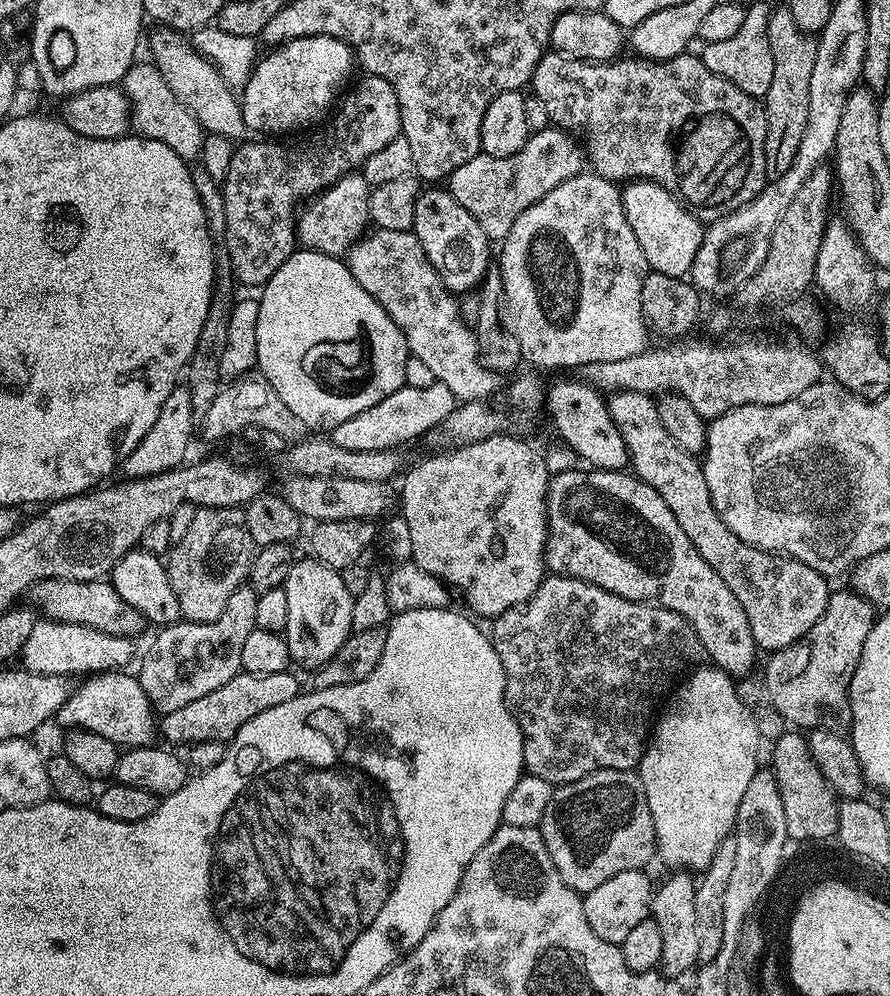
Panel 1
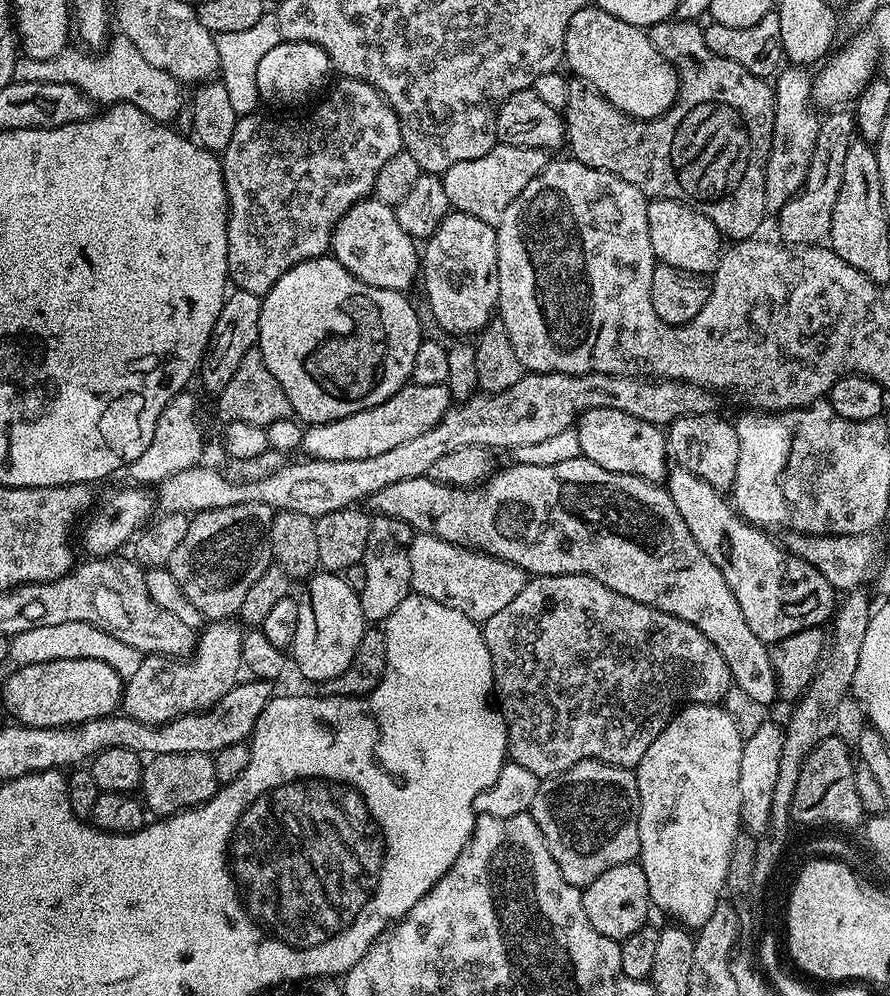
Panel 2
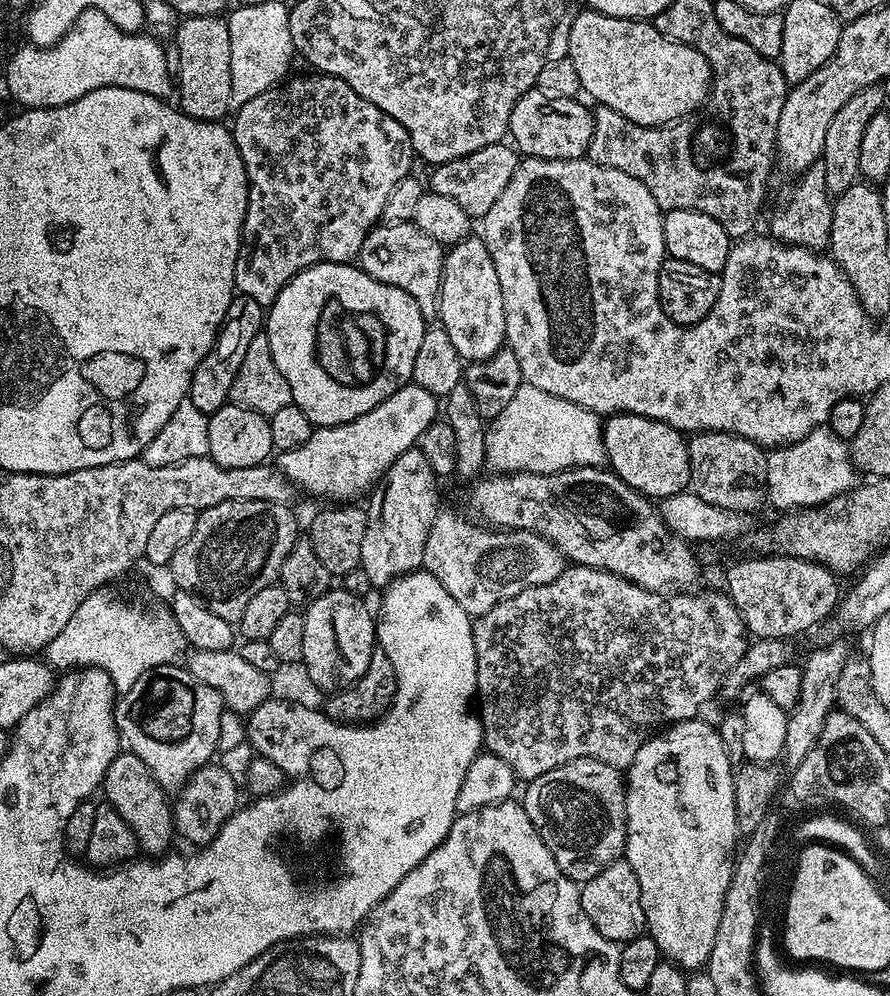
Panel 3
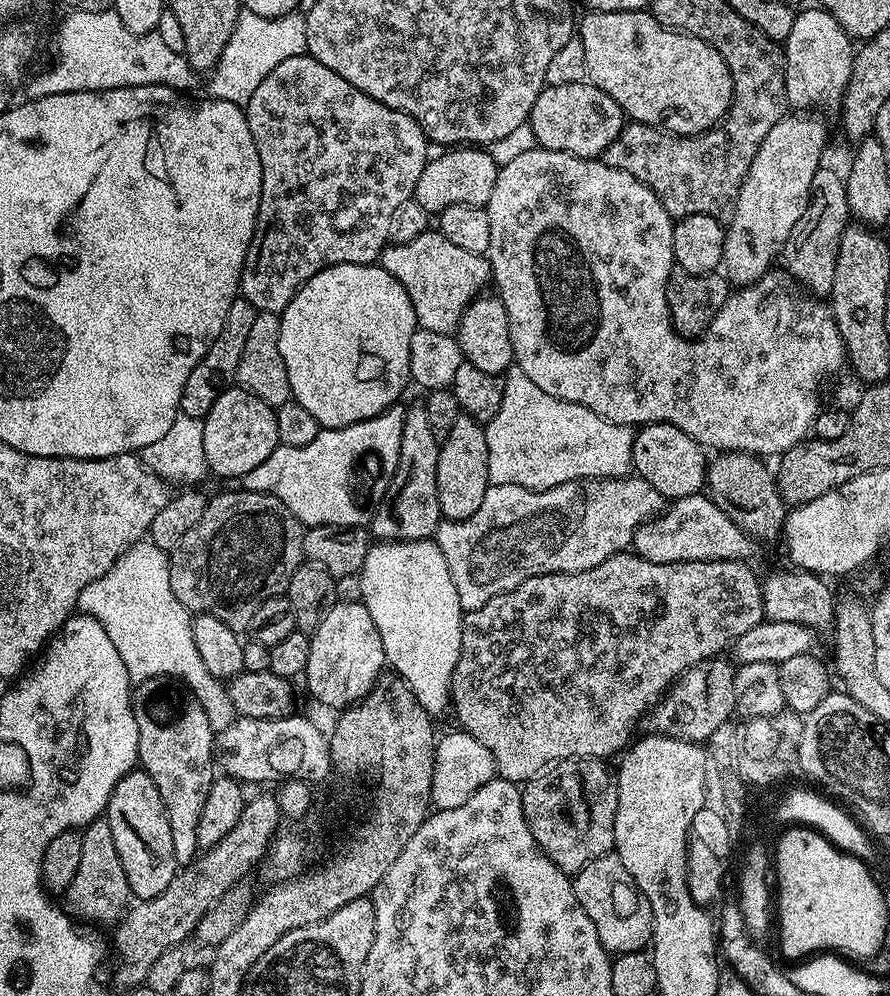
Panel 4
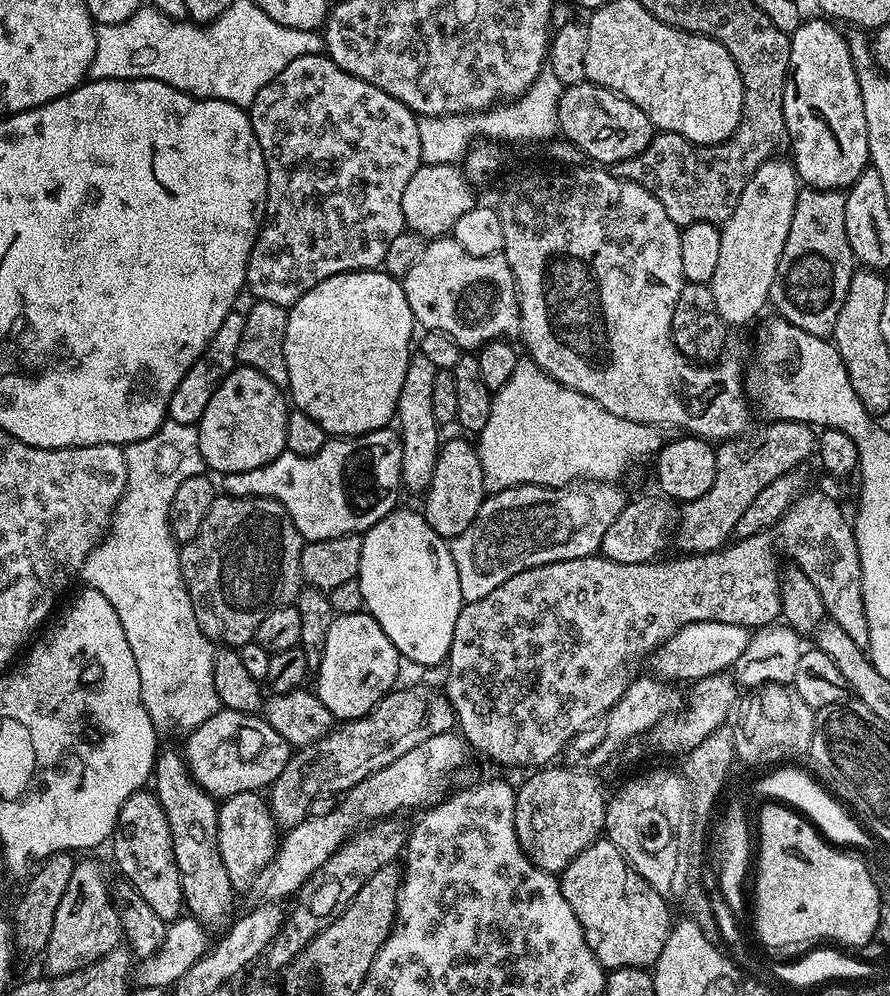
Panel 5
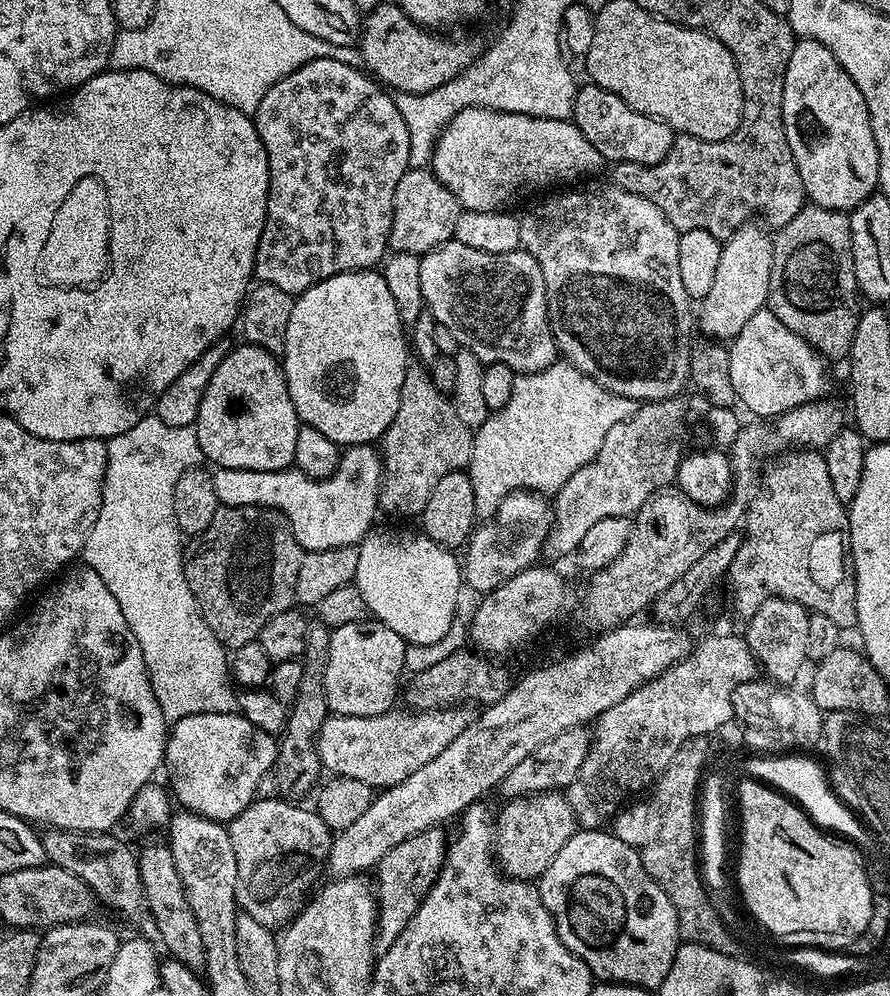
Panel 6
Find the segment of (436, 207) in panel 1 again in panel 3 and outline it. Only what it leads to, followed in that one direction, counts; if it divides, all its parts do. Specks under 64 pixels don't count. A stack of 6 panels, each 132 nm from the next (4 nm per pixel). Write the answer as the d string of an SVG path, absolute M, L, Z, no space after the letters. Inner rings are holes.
M470 235L445 251L438 297L438 324L444 328L451 345L464 362L485 360L505 347L506 310L502 306L502 285L498 282L498 270L494 270L494 258L490 258L490 250L486 250L484 241L479 235Z

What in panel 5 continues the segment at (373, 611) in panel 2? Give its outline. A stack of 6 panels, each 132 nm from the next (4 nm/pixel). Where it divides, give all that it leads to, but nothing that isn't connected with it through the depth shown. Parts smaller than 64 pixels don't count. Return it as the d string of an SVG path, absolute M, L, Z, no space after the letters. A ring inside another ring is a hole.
M417 351L409 355L406 366L406 382L402 382L402 394L398 394L398 406L394 417L400 433L400 445L402 446L402 470L400 471L400 483L405 489L424 494L431 484L431 476L434 474L436 459L439 456L442 435L441 425L434 418L433 391L434 378L438 369L424 353Z

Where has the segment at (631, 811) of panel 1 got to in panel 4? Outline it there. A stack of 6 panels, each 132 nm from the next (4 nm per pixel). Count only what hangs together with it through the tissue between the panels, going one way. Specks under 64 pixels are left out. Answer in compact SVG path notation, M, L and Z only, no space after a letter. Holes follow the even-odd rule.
M600 758L562 760L560 763L552 765L547 772L542 772L539 776L533 778L533 780L527 781L522 788L522 806L524 807L525 820L528 823L530 834L536 840L538 847L550 858L550 862L554 862L554 866L558 866L561 870L569 874L581 872L586 865L594 862L594 858L602 858L609 855L614 848L614 814L618 810L618 790L616 789L616 778L613 769L608 769L604 764L607 763Z

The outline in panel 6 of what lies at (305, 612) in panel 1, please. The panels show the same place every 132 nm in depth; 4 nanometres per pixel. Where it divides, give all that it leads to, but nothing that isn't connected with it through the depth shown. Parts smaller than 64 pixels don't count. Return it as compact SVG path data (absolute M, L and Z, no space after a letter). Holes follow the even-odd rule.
M375 618L350 622L350 626L338 626L331 629L330 662L326 662L326 698L328 707L337 716L381 716L383 712L393 711L395 700L398 700L396 683L400 675L405 675L404 649L406 641L390 626L380 623Z

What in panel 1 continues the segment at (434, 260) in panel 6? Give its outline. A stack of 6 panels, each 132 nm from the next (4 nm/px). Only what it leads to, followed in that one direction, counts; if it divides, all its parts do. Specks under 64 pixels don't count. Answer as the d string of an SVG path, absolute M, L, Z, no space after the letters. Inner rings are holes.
M359 171L338 178L329 188L319 192L299 209L295 217L296 239L301 249L343 257L369 227L368 194L370 185ZM365 227L365 228L364 228Z

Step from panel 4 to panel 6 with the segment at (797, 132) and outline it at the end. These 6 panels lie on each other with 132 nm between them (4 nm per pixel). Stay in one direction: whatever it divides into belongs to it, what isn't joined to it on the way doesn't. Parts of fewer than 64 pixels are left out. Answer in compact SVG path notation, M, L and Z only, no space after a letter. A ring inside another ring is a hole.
M755 222L743 224L733 232L729 240L723 241L720 257L718 258L718 271L714 273L714 282L710 285L710 294L706 294L698 308L698 328L708 336L717 336L717 341L731 342L742 330L754 314L761 311L768 303L770 290L770 270L772 269L772 241Z

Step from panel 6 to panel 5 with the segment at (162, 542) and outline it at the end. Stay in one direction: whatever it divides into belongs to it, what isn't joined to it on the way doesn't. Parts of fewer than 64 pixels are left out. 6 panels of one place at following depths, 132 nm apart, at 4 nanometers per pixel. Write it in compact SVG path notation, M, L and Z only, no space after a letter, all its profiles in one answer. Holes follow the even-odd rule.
M165 419L164 425L154 434L127 445L124 448L124 457L126 458L126 486L120 496L120 501L116 504L116 511L112 514L112 523L108 526L108 535L88 555L78 576L79 579L84 579L83 583L87 587L101 592L105 596L106 602L110 602L110 606L114 606L114 614L118 614L118 622L122 622L122 630L126 630L126 642L130 642L130 650L134 650L134 662L138 662L138 678L140 679L142 702L154 722L157 733L182 732L182 734L189 734L222 708L218 698L218 690L214 690L214 658L216 657L217 649L214 647L213 641L204 637L198 622L194 618L194 606L190 606L190 594L186 590L184 579L180 573L180 548L177 540L172 537L172 527L168 521L170 518L170 502L174 502L174 494L177 492L178 486L182 486L182 482L186 482L186 478L201 475L206 468L198 446L198 427L194 424L183 424L182 422Z

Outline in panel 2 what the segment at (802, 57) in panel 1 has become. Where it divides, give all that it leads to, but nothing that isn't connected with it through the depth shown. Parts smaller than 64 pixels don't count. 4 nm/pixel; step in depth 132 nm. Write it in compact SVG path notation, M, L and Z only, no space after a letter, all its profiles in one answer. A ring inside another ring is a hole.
M804 66L781 67L774 77L774 134L764 171L764 207L772 214L779 214L786 202L793 200L804 187L810 158L814 158L814 142L818 138L821 117L814 111L812 102L813 79L813 73Z

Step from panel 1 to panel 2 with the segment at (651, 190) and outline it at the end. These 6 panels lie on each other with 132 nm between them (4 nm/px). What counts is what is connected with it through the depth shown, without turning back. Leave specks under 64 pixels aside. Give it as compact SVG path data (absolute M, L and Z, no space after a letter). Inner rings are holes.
M652 200L648 206L648 221L650 222L650 246L659 263L666 266L678 266L678 270L701 274L709 274L708 272L714 271L715 268L717 271L721 267L722 243L720 244L720 240L722 241L722 234L716 229L714 222L706 218L706 214L677 200Z

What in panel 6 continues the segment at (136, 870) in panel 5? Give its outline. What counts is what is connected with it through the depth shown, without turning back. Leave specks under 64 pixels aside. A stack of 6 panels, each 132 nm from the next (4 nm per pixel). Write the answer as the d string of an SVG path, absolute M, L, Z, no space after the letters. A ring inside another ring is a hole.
M156 838L149 839L152 840L149 844L144 844L141 848L138 848L138 855L136 857L136 861L138 862L138 870L142 874L142 886L144 887L144 897L146 898L146 902L148 903L148 907L146 909L147 915L150 917L152 915L152 920L156 923L156 932L160 935L159 943L162 945L164 943L164 948L168 951L167 955L171 957L173 960L177 960L178 962L182 962L186 965L186 967L193 970L203 969L204 963L206 962L206 950L202 946L202 933L198 930L198 921L194 919L194 910L190 910L190 902L186 902L186 890L182 890L182 878L178 878L178 866L174 866L174 858L170 854L170 850L168 849L167 843L161 842L160 844L156 841Z

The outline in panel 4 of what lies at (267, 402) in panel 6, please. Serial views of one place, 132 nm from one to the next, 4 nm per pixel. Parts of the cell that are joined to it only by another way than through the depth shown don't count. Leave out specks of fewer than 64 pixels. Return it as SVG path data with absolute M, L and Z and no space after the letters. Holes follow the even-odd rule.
M239 386L225 390L218 402L210 406L210 414L203 421L206 462L213 477L243 478L250 474L250 470L254 470L254 466L266 462L266 458L270 458L270 454L274 454L274 450L281 445L275 408Z

